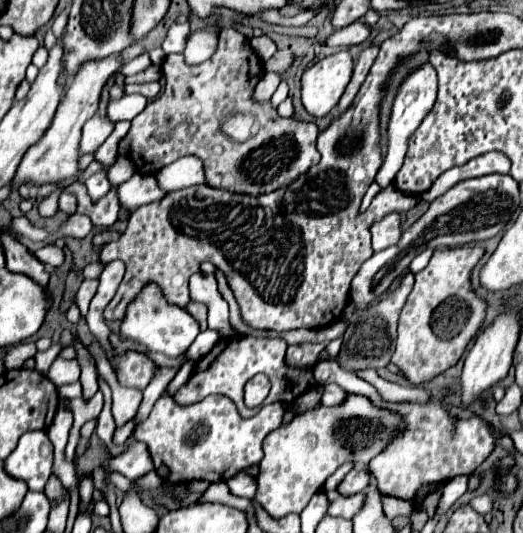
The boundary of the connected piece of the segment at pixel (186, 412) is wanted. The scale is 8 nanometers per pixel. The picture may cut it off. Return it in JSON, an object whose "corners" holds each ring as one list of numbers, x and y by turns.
{"corners":[[162,395,158,399,158,403,154,405,154,409,150,411,148,419,136,427,134,439,148,445,156,473,166,483,176,485,176,483,190,483,190,481,198,481,198,479,208,481,208,483,228,481,236,473,260,463,264,437,282,425,284,411,286,411,286,407,282,407,282,403,272,403,272,405,262,407,258,415,244,419,238,415,234,403,230,403,230,399,226,399,224,395,208,395,206,399,202,399,190,407,178,407,172,397]]}

